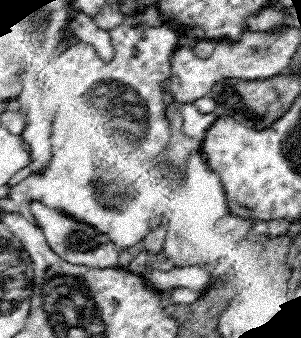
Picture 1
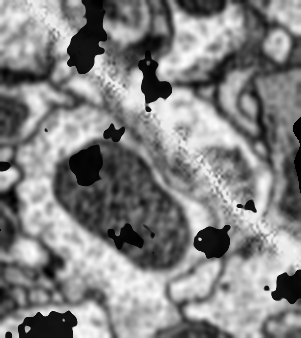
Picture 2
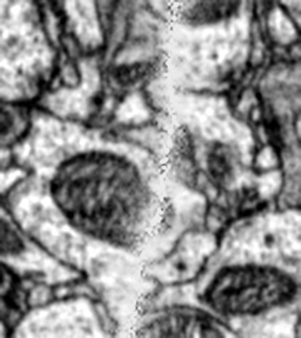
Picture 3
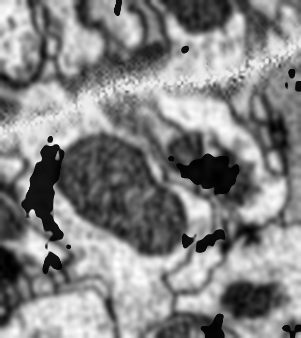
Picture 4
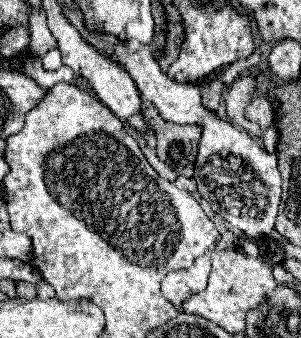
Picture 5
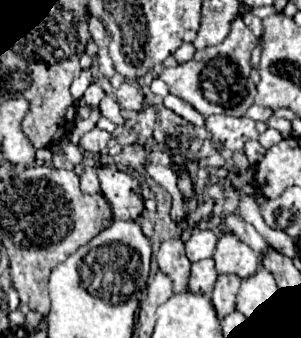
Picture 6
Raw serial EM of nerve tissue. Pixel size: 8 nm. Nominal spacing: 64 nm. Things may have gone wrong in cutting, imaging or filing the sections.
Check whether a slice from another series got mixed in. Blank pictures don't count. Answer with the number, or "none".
6

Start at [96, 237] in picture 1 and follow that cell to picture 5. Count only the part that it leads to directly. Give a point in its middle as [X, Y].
[178, 285]

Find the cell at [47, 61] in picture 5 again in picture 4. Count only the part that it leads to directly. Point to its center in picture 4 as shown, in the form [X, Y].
[49, 69]

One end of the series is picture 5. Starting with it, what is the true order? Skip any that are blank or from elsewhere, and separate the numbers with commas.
5, 2, 4, 3, 1

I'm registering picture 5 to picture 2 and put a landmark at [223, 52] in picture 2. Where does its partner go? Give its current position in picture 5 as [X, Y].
[231, 59]

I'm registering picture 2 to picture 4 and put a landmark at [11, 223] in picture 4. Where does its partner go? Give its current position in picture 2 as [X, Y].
[12, 232]

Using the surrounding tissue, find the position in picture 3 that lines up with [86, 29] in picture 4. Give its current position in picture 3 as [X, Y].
[92, 37]

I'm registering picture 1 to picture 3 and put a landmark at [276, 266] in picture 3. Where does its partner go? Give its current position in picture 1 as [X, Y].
[106, 331]

